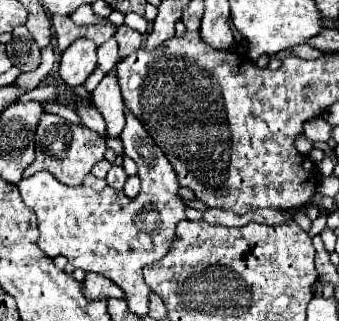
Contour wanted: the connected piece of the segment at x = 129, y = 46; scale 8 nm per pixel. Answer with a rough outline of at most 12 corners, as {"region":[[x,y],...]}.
{"region":[[120,26],[114,38],[120,58],[134,54],[142,46],[142,34]]}

